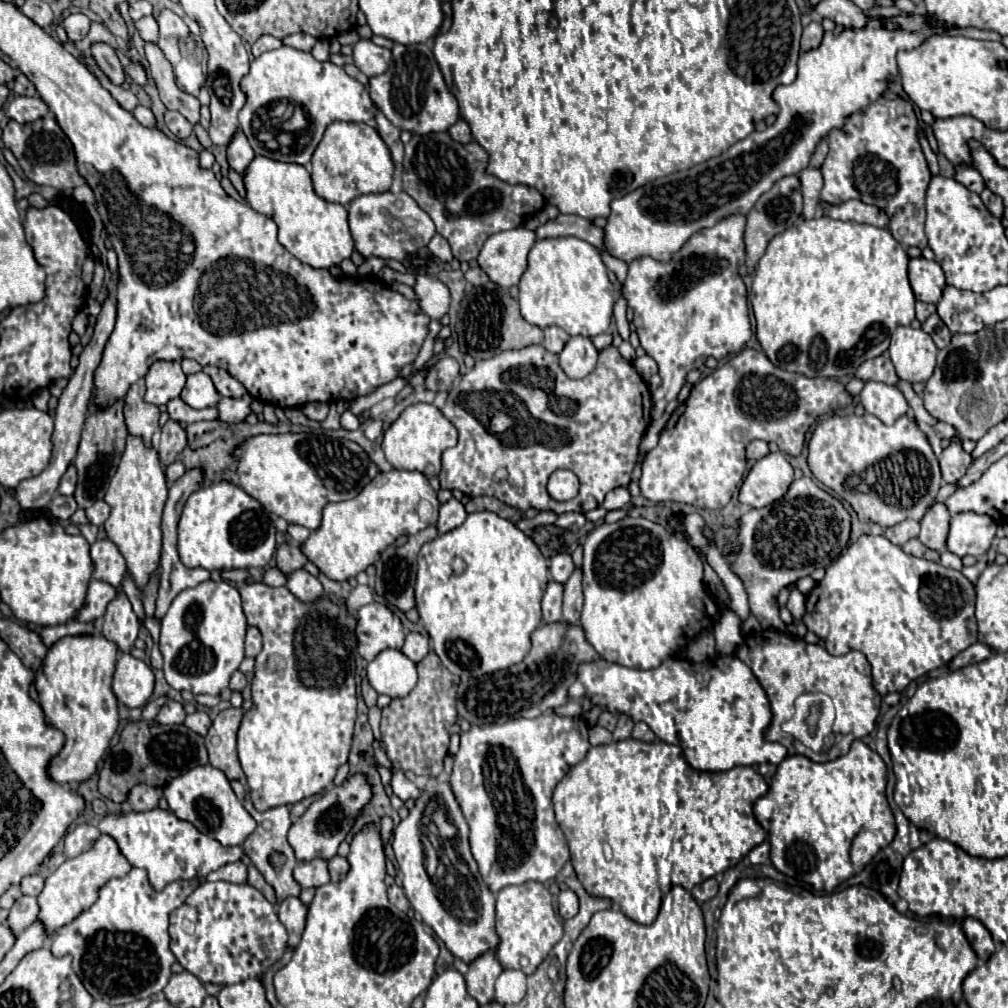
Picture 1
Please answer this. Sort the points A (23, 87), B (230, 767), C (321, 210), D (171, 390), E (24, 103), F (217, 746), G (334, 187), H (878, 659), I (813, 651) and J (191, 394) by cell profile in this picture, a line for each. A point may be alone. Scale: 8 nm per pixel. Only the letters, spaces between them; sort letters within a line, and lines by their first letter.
A
B F
C
D
E
G
H
I
J

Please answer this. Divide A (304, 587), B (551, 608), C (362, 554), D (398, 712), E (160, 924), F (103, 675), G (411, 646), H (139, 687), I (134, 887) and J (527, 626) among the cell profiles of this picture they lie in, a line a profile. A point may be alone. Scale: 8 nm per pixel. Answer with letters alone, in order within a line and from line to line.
A
B
C
D
E I
F
G
H
J

